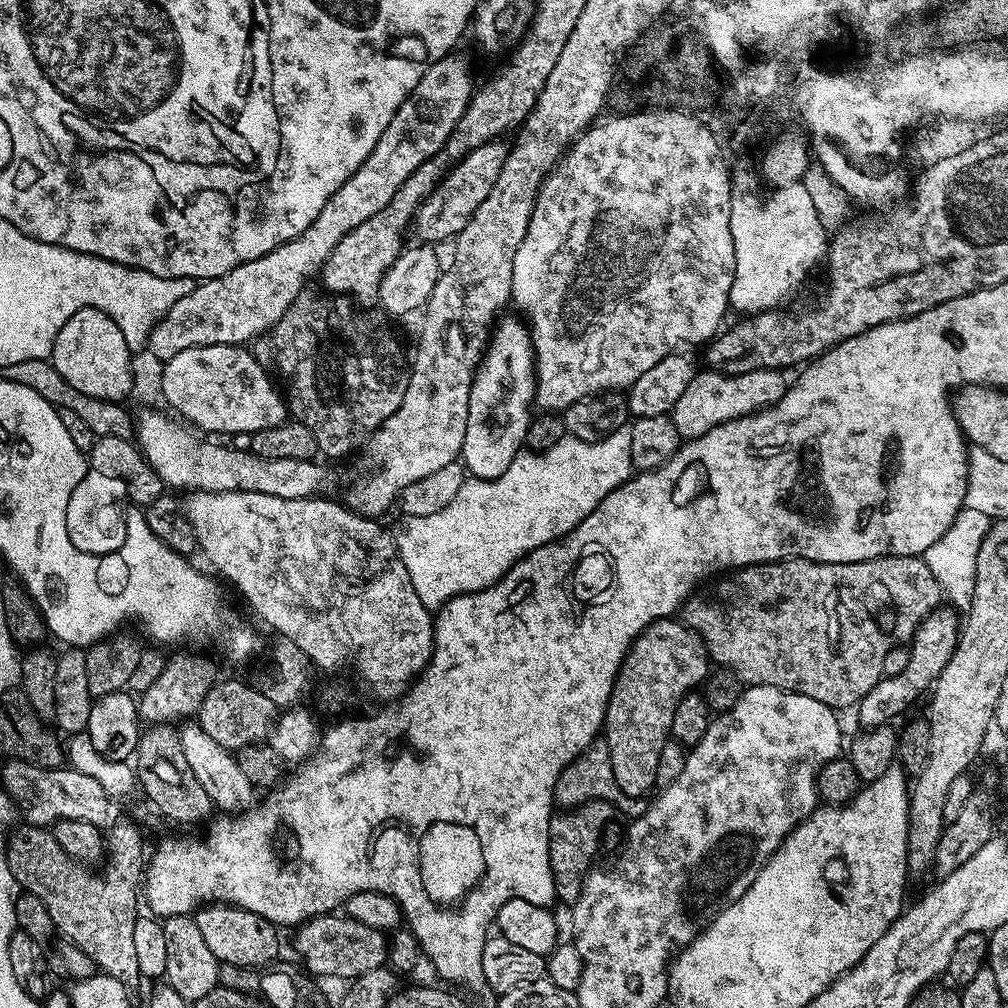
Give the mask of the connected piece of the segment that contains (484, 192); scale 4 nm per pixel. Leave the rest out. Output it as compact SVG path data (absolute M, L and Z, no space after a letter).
M491 140L475 147L456 164L452 165L434 191L419 205L412 219L412 231L424 244L439 244L442 240L453 239L466 228L469 217L486 200L490 190L501 173L508 157L509 145L502 140Z

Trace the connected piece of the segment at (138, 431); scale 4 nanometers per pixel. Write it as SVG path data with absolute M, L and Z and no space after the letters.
M144 408L140 413L135 413L134 440L139 450L147 457L152 470L169 489L184 488L183 490L194 492L257 492L274 494L274 498L307 500L319 497L323 493L320 491L332 484L331 472L316 464L315 459L267 460L256 456L250 450L244 449L243 452L240 448L227 448L224 444L207 444L206 441L199 440L204 438L185 427L179 419L173 418L167 411L164 412Z

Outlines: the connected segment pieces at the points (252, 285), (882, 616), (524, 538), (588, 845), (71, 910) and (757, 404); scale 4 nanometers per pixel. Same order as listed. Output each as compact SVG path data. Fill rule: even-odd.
M448 53L423 72L421 81L395 112L390 124L382 132L382 137L374 146L374 150L370 152L369 158L366 158L366 162L330 196L326 205L319 211L318 218L304 231L303 236L295 236L293 240L278 246L270 254L246 262L230 270L224 276L197 283L194 291L186 294L186 298L178 298L178 302L174 302L174 306L170 306L168 313L152 327L152 333L148 336L146 345L147 351L152 351L157 356L157 361L163 362L174 360L178 354L182 354L182 350L192 350L197 346L210 346L211 344L244 346L244 343L247 345L255 341L257 336L261 336L272 325L278 323L282 314L286 314L286 310L295 302L297 296L305 291L304 279L307 276L315 277L319 273L324 262L333 252L334 246L341 241L342 237L384 209L406 178L422 162L436 156L444 148L450 134L461 120L462 114L468 109L474 91L470 62L458 53Z
M879 556L873 560L853 564L823 564L799 558L775 560L769 564L751 564L749 568L737 568L729 571L726 578L717 579L716 582L717 584L705 596L700 596L701 594L689 596L684 601L682 609L683 623L694 629L702 638L702 642L708 648L711 663L738 674L738 678L743 680L745 685L761 684L774 686L778 690L806 694L810 698L818 698L818 702L826 702L826 706L837 710L848 708L851 704L852 707L859 705L861 698L870 694L870 690L874 690L876 683L884 676L886 654L890 654L890 650L907 645L924 618L931 616L942 604L940 586L920 556Z
M628 426L616 428L597 439L579 440L565 434L541 452L521 451L520 455L506 466L502 474L493 480L465 478L458 494L443 510L434 514L404 516L401 524L394 528L396 549L414 582L414 591L422 598L422 606L438 610L450 598L467 592L480 592L490 588L510 571L526 554L536 548L555 543L582 522L618 486L632 479L634 469L630 450L631 430Z
M587 800L577 808L561 811L553 815L548 822L548 853L550 854L550 870L556 883L556 900L571 906L578 902L582 894L584 880L593 867L592 859L600 848L600 835L614 815L610 802L605 800Z
M120 820L112 829L107 829L106 863L99 869L99 876L96 870L70 858L70 854L58 846L47 827L27 822L21 825L21 828L13 827L8 838L8 867L17 885L23 891L34 894L34 898L42 898L42 906L46 906L50 914L53 929L57 933L61 932L67 943L75 944L78 950L82 950L82 954L89 956L101 973L113 976L127 986L141 983L138 957L134 954L134 922L138 915L136 896L138 900L142 877L146 871L146 852L144 856L144 838L139 830L128 820Z
M762 368L760 370L750 370L744 374L734 374L728 372L718 372L715 370L697 371L693 380L683 391L682 396L678 398L677 404L672 408L670 413L674 426L682 438L691 438L706 434L714 426L722 422L730 422L734 418L749 416L751 412L761 412L764 408L769 408L772 404L777 404L782 398L782 394L788 389L790 380L779 368Z

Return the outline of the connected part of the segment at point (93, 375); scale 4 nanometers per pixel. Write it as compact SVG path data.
M94 307L80 308L63 324L62 330L55 336L49 359L58 370L58 374L66 379L70 386L91 397L119 403L126 400L125 397L134 386L134 374L131 371L134 358L129 347L126 346L125 335L109 315Z

